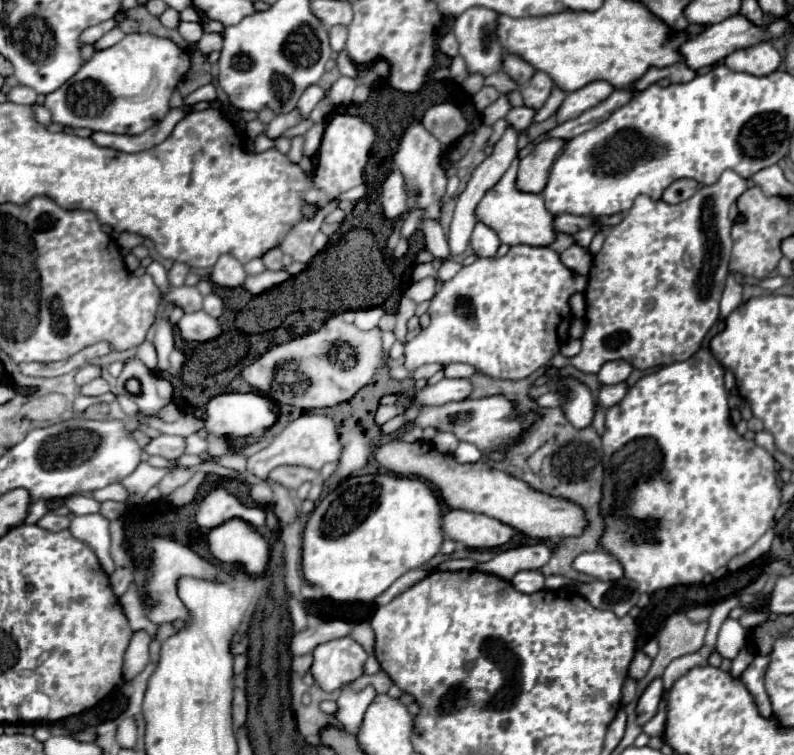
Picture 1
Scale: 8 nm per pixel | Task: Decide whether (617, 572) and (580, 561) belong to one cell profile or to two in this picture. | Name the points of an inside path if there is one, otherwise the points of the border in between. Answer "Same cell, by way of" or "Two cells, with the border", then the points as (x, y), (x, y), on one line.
Same cell, by way of (605, 567)

